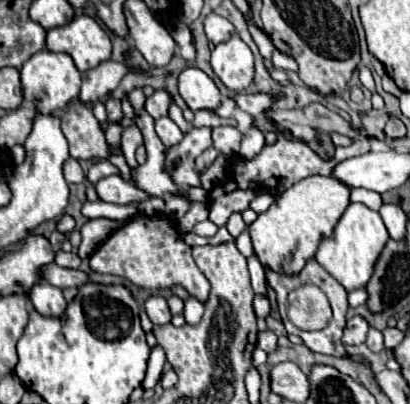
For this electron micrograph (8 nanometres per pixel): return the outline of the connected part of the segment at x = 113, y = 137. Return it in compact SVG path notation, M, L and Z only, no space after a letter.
M111 122L111 126L107 128L107 142L115 148L115 152L117 152L119 140L121 140L121 132L123 132L123 128L117 122Z

